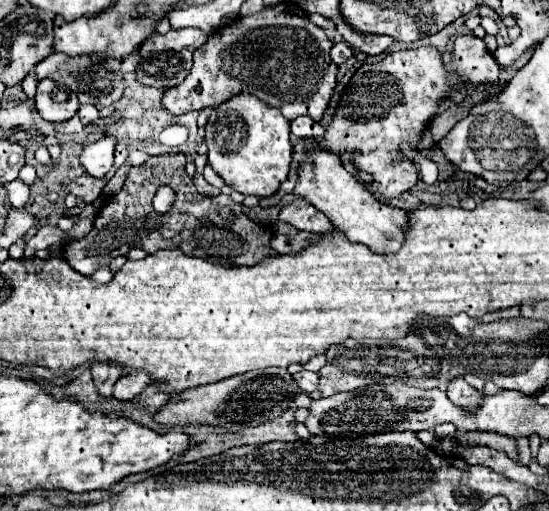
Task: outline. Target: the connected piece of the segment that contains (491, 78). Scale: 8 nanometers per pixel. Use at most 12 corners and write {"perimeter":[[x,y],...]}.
{"perimeter":[[476,36],[456,38],[450,68],[472,86],[496,82],[498,62]]}

